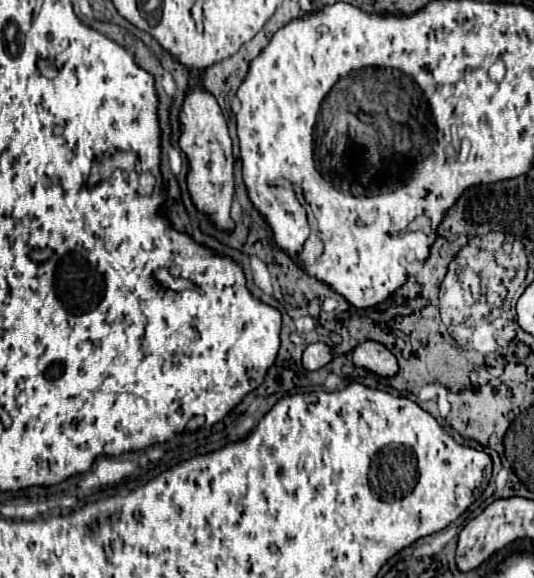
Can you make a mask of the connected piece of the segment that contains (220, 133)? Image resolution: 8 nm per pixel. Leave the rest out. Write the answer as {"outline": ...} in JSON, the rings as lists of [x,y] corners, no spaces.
{"outline":[[[188,83],[188,91],[184,95],[184,103],[180,109],[180,139],[178,145],[182,153],[188,157],[188,175],[186,185],[190,199],[198,211],[210,217],[210,221],[222,229],[232,231],[234,221],[230,217],[232,197],[234,197],[234,157],[232,157],[232,141],[228,135],[226,119],[222,109],[212,93],[204,91],[200,83]]]}

